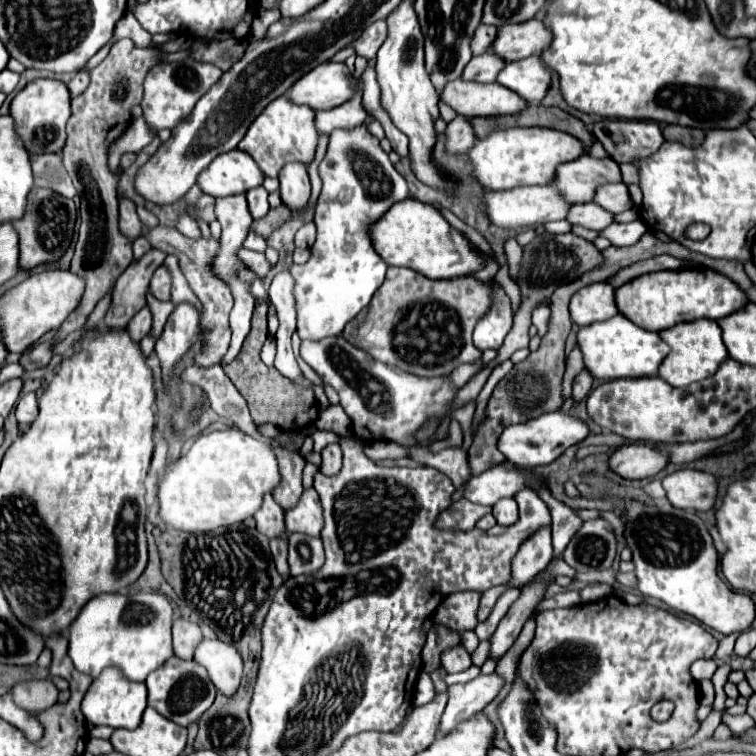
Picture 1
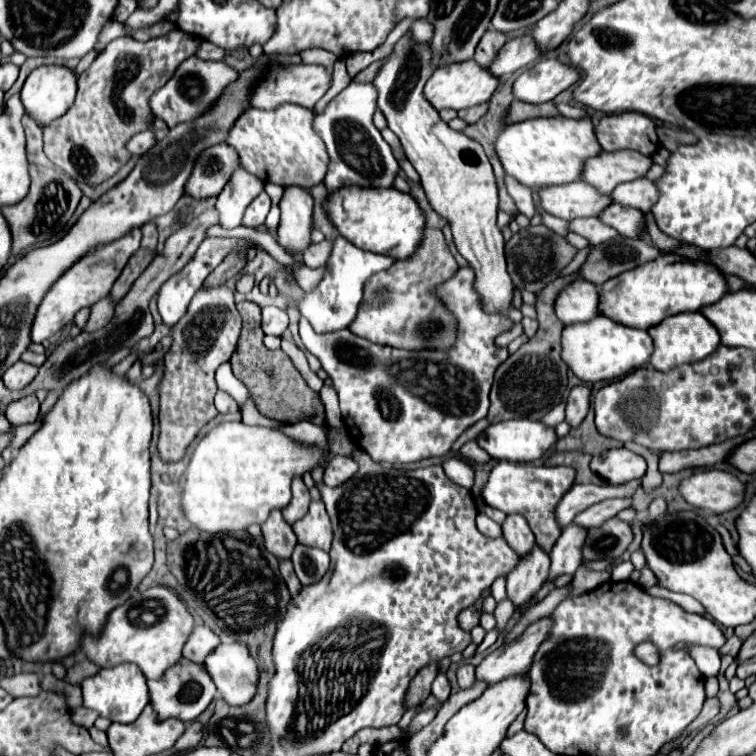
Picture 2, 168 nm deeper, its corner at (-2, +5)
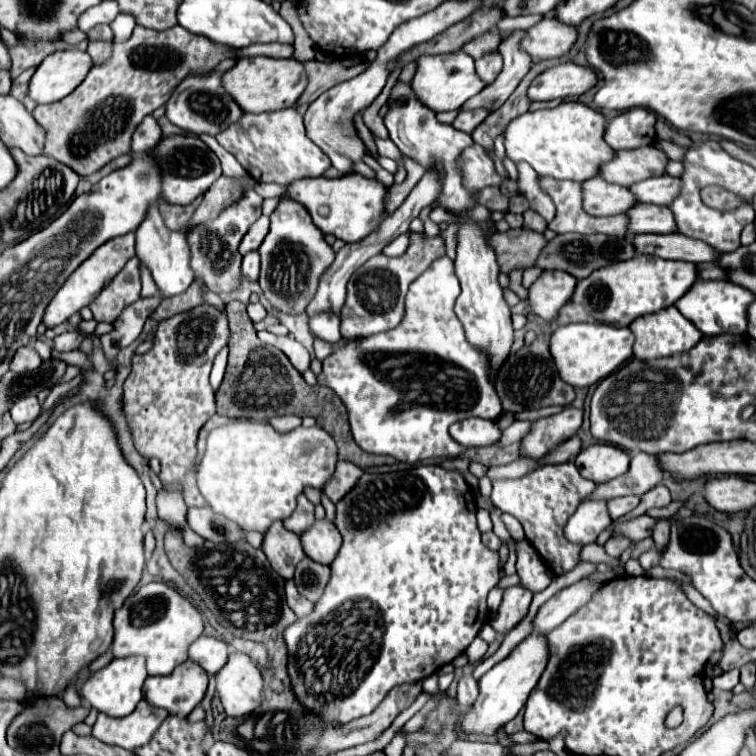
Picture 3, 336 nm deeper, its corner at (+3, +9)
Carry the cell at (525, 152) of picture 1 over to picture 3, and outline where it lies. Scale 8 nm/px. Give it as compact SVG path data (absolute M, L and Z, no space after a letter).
M569 101L561 103L555 109L527 111L515 117L507 129L503 131L507 157L517 163L529 163L539 177L553 179L571 179L571 181L587 181L599 173L599 167L613 157L613 149L603 141L607 119L595 109Z

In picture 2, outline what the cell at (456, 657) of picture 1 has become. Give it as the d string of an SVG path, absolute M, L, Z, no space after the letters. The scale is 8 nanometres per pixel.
M468 663L460 665L460 667L458 667L458 685L460 685L460 689L468 689L468 687L472 687L474 681L476 681L474 665L468 665Z

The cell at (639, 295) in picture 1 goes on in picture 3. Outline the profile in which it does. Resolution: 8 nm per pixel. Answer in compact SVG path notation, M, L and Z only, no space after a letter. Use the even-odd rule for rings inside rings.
M637 255L631 261L619 261L597 269L587 279L577 283L571 301L561 309L557 323L567 325L575 321L587 323L609 323L615 327L629 327L637 317L657 313L675 305L699 279L697 265L687 261L669 261L661 257ZM581 313L587 319L581 319Z

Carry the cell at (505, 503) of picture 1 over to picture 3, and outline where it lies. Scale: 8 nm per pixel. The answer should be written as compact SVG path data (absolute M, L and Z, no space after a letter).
M515 541L515 551L517 551L517 575L521 579L521 585L531 589L533 593L543 591L549 583L551 577L547 575L547 567L539 553L533 549L531 541Z

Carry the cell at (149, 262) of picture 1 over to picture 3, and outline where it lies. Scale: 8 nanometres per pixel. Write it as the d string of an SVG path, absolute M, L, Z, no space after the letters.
M67 331L67 333L57 335L57 337L53 339L53 343L55 343L55 349L57 349L57 351L71 351L71 349L77 349L77 347L81 345L83 337L85 337L85 335L79 333L79 331Z

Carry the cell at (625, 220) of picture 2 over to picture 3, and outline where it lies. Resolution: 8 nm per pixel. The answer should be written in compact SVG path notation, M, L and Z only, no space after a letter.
M635 203L627 213L629 225L627 233L629 235L639 235L639 233L673 233L675 229L675 219L669 207L659 207L659 205L647 205L647 203Z

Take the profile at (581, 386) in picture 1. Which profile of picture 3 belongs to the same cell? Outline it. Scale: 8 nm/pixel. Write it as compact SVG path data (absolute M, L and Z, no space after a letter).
M565 407L561 413L537 419L527 437L523 437L523 455L539 459L557 443L573 437L583 423L583 409Z

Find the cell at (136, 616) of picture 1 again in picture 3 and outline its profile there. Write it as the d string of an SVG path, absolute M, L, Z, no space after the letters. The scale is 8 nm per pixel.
M147 583L137 589L127 601L115 611L113 619L115 639L111 643L113 657L143 655L147 659L149 675L167 675L177 665L187 661L189 645L203 635L203 617L201 613L181 597L173 587L165 583Z

